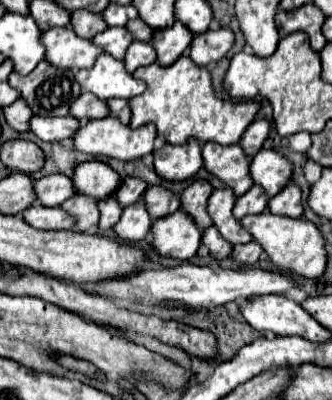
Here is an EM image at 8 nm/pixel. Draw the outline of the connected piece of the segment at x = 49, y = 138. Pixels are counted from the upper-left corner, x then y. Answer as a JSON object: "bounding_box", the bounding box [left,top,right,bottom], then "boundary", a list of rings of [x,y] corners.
{"bounding_box":[30,116,80,142],"boundary":[[[32,116],[30,130],[44,142],[60,142],[72,138],[80,128],[80,122],[74,116],[50,118],[50,116]]]}

